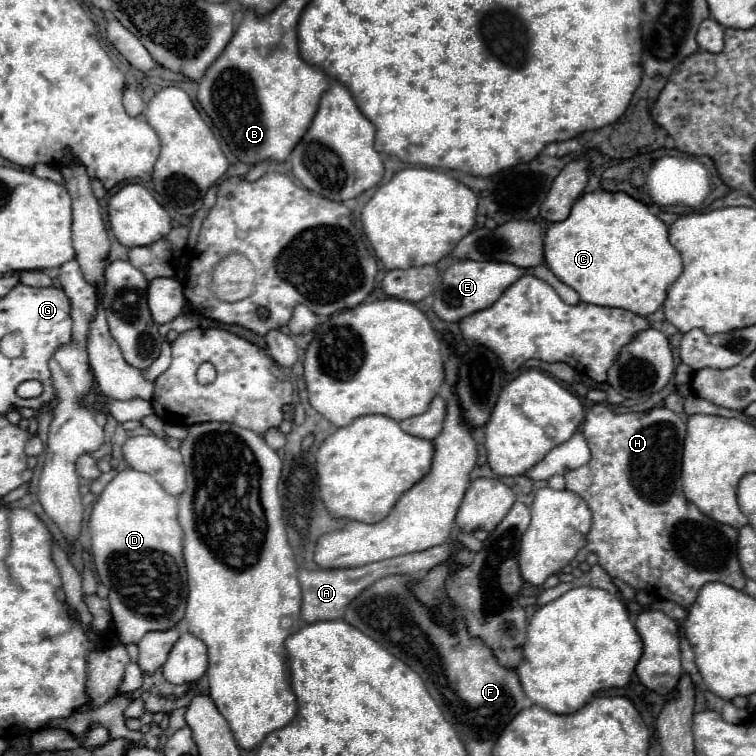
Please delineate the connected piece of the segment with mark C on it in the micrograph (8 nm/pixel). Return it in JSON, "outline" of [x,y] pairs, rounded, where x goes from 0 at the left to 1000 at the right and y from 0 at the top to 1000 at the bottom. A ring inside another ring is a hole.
{"outline":[[[786,253],[770,258],[754,276],[751,290],[730,295],[720,313],[720,343],[722,353],[759,385],[765,385],[772,401],[831,409],[847,419],[865,414],[881,396],[884,380],[899,366],[902,343],[899,335],[884,319],[884,300],[860,282],[860,276],[817,253]]]}

